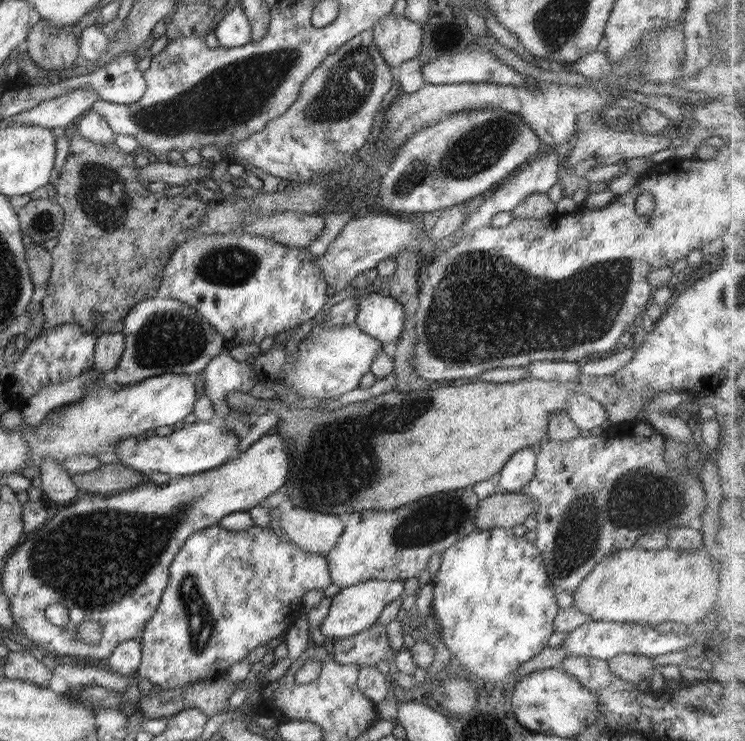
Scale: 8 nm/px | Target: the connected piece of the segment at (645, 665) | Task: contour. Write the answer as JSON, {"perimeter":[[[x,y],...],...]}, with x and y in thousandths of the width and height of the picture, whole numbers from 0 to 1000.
{"perimeter":[[[859,881],[824,885],[815,895],[824,911],[854,926],[862,918],[870,920],[881,900],[874,888],[862,885]]]}

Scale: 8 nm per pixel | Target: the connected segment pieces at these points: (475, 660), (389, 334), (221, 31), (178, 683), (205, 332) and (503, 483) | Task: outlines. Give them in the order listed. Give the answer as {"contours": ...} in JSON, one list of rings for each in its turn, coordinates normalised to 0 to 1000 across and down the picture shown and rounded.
{"contours":[[[[643,714],[613,730],[593,748],[593,756],[580,796],[581,831],[592,843],[592,858],[605,885],[617,891],[628,911],[648,915],[650,920],[679,918],[698,897],[717,888],[736,873],[742,839],[753,826],[741,785],[733,775],[725,745],[714,731],[695,725],[686,715]]],[[[487,393],[486,405],[481,408],[477,436],[494,453],[518,467],[537,459],[544,426],[540,409],[522,397]]],[[[321,3],[293,30],[286,45],[295,62],[317,65],[337,55],[337,36],[328,13]]],[[[282,709],[281,711],[264,715],[258,721],[243,738],[239,749],[227,761],[226,791],[220,795],[220,802],[215,804],[215,815],[204,835],[195,843],[188,853],[187,862],[191,873],[191,888],[184,911],[199,916],[205,924],[216,926],[217,930],[234,930],[244,927],[252,922],[263,919],[289,918],[301,914],[306,903],[319,893],[325,893],[333,883],[344,873],[357,870],[366,861],[381,857],[383,853],[399,838],[405,829],[404,810],[408,802],[416,796],[446,796],[446,781],[440,771],[440,757],[435,749],[413,746],[404,742],[397,734],[389,731],[389,727],[376,727],[368,721],[365,713],[352,713],[345,709],[336,715],[326,718],[311,718],[294,709]]],[[[207,401],[184,408],[169,425],[162,448],[168,459],[166,475],[161,480],[158,494],[153,497],[156,503],[156,517],[164,520],[180,520],[196,510],[236,502],[239,505],[254,505],[262,507],[272,502],[277,493],[282,491],[285,483],[301,475],[303,459],[279,433],[270,428],[258,413],[231,401]]],[[[713,605],[695,607],[671,637],[668,660],[675,665],[699,665],[719,638],[721,615]]]]}

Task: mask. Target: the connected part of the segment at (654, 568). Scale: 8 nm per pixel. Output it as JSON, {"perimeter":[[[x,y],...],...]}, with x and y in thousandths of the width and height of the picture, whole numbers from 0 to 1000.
{"perimeter":[[[858,738],[828,744],[812,752],[779,785],[779,791],[769,799],[769,815],[795,838],[851,841],[879,848],[893,839],[913,846],[930,845],[944,838],[942,834],[958,818],[958,810],[964,804],[966,777],[958,767],[958,758],[969,756],[972,750],[966,750],[966,746],[961,749],[962,753],[953,753],[948,738],[933,745],[897,740],[875,744]]]}

